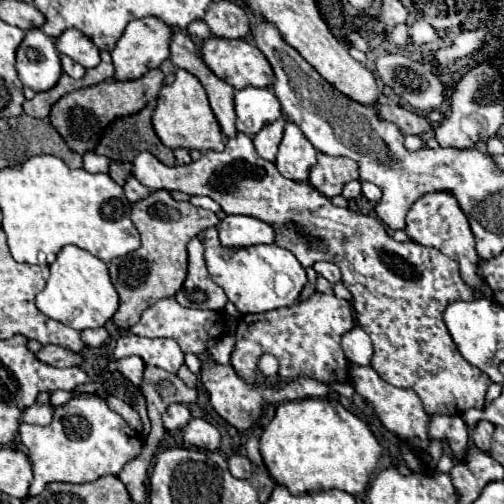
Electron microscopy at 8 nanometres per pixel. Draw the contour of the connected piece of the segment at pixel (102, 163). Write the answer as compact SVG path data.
M85 153L83 155L83 169L91 171L91 173L107 173L111 165L111 159L103 157L103 155L95 155L95 153Z

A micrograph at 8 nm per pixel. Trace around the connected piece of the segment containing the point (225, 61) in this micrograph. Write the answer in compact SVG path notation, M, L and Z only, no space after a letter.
M209 37L199 45L199 53L203 63L225 83L229 83L235 89L245 87L269 87L273 83L273 69L265 55L255 47L249 45L245 39L217 39Z

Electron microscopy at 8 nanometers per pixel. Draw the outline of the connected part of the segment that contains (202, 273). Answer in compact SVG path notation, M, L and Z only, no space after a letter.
M195 237L187 243L189 251L189 273L181 287L181 291L175 295L175 299L183 307L195 307L195 309L213 309L221 311L227 303L225 291L211 279L205 257L203 257L203 243Z

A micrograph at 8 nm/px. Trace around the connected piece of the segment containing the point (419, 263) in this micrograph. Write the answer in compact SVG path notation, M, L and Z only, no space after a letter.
M239 133L235 139L229 139L223 151L205 151L203 157L191 165L167 167L151 153L143 151L133 161L133 175L151 191L177 189L187 195L207 195L217 201L227 215L249 215L269 223L275 227L275 245L289 249L303 267L311 267L317 261L335 263L341 269L343 285L353 295L357 325L371 337L373 369L381 379L395 387L411 387L421 397L425 409L431 415L461 415L471 407L479 409L485 405L485 391L491 383L489 377L459 355L443 323L443 311L449 303L473 299L473 289L465 285L459 275L459 265L451 257L419 243L397 243L375 217L335 207L315 187L285 179L273 163L257 155L251 137L243 133Z

